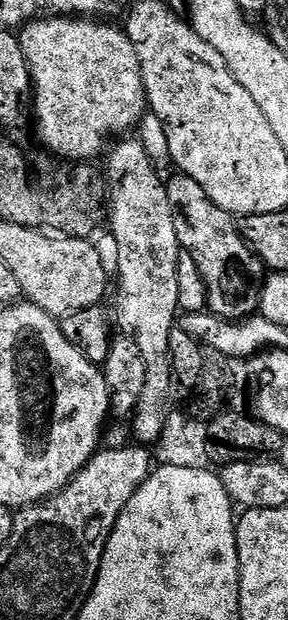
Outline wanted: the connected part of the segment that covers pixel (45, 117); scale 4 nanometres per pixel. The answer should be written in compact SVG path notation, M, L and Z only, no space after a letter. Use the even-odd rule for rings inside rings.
M39 16L39 17L36 17L34 20L26 23L26 25L24 25L22 27L22 29L20 29L18 31L18 34L17 34L17 37L19 39L19 47L21 48L21 52L25 56L25 60L27 61L27 67L29 67L31 70L31 84L33 87L33 122L34 122L34 118L35 118L35 126L37 129L39 129L40 140L43 141L44 144L47 145L48 148L51 149L53 153L60 154L60 156L63 158L95 158L98 156L99 153L100 153L100 155L102 155L105 150L105 147L103 148L103 145L106 144L107 137L109 137L110 134L119 134L119 135L115 135L115 136L126 135L128 133L128 131L130 131L130 130L127 130L130 128L130 126L135 126L138 124L139 117L142 116L143 110L144 110L144 114L145 114L145 111L148 109L147 94L145 93L145 91L143 91L143 81L141 80L141 76L139 75L139 61L137 60L137 58L135 56L135 50L132 49L132 47L131 47L131 42L127 38L126 33L124 33L124 31L122 29L120 29L120 27L118 30L117 27L106 26L106 24L103 22L106 22L106 21L88 20L85 18L76 18L74 16Z

